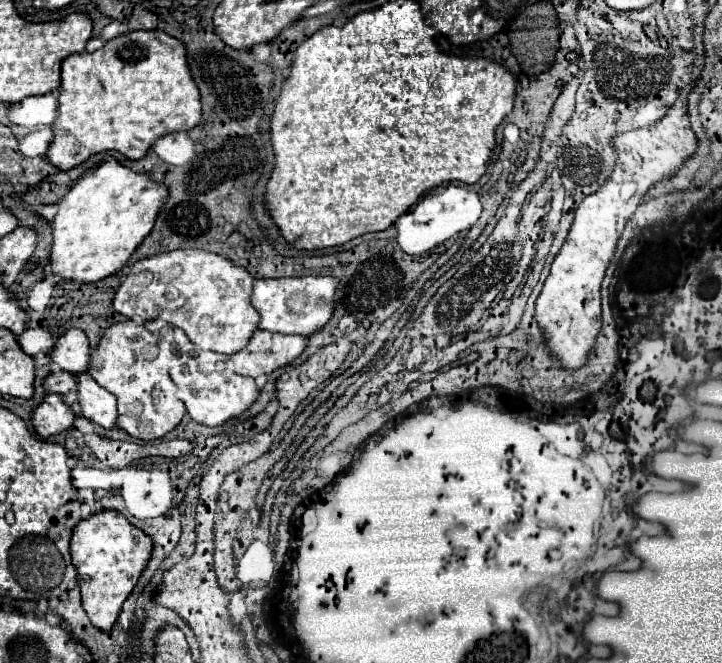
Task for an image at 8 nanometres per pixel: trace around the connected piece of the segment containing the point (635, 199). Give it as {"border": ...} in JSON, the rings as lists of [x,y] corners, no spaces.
{"border":[[[679,108],[669,112],[661,122],[649,128],[635,128],[613,138],[617,150],[617,164],[611,178],[595,192],[589,194],[575,210],[573,224],[561,252],[553,258],[551,272],[535,302],[535,318],[543,334],[549,356],[557,360],[561,370],[573,372],[587,364],[595,340],[601,332],[601,282],[605,270],[615,254],[617,242],[625,224],[641,204],[645,192],[667,178],[673,178],[685,160],[699,148],[697,136],[691,128],[687,110]]]}

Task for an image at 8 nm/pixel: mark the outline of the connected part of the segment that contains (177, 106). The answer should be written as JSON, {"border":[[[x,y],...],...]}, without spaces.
{"border":[[[135,30],[109,40],[95,52],[81,52],[65,58],[63,82],[59,86],[59,116],[53,122],[55,138],[49,146],[47,160],[61,170],[71,170],[89,156],[105,150],[117,150],[135,160],[145,156],[157,138],[169,132],[195,128],[201,122],[201,94],[197,82],[193,82],[185,50],[181,40],[163,30]]]}

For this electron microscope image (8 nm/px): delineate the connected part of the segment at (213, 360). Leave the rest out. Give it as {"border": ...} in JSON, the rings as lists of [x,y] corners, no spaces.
{"border":[[[151,320],[145,322],[145,328],[159,334],[159,348],[169,352],[167,364],[173,382],[179,388],[179,398],[185,402],[191,418],[203,426],[221,426],[229,418],[235,418],[251,408],[251,404],[259,398],[259,388],[253,378],[239,376],[235,372],[227,372],[227,356],[215,354],[193,344],[187,334],[167,322]]]}

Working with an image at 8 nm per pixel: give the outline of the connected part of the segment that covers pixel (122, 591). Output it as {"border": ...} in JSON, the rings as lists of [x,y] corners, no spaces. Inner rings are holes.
{"border":[[[103,510],[87,520],[81,520],[73,530],[71,556],[77,566],[77,582],[81,586],[83,608],[89,614],[93,626],[109,632],[117,622],[123,602],[133,592],[137,580],[149,564],[153,552],[151,538],[127,522],[127,518],[113,510]]]}

